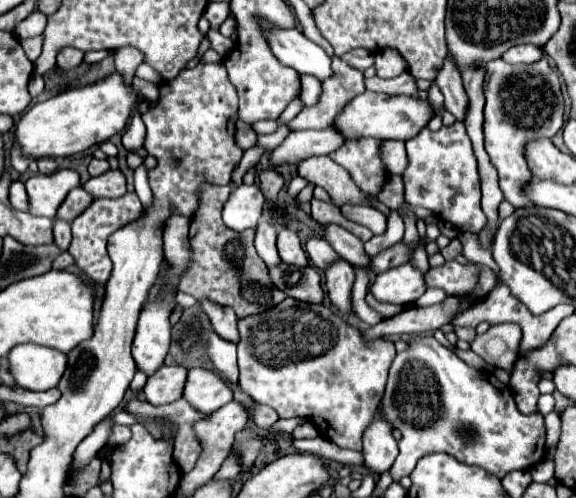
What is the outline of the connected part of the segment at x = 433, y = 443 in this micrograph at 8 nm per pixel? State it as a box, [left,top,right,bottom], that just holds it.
[381,336,547,480]

